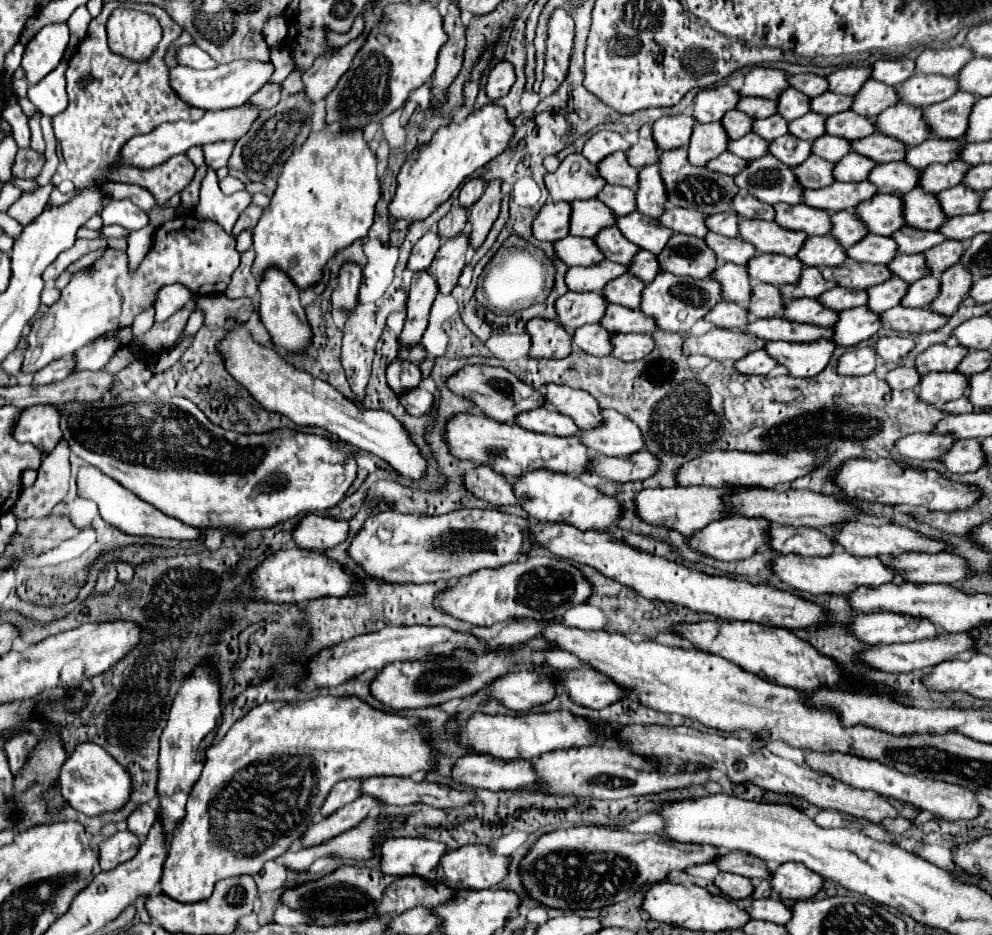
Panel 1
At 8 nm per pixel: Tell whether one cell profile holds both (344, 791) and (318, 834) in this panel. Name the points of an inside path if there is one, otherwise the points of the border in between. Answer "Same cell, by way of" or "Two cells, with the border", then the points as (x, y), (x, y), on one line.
Two cells, with the border (323, 818), (330, 816), (339, 808), (351, 804), (351, 802), (354, 802), (362, 795)

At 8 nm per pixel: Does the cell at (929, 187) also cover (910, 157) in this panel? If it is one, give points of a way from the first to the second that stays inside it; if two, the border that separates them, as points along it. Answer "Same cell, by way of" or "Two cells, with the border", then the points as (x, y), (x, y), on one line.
Two cells, with the border (920, 171), (927, 168), (927, 166), (932, 166), (933, 164), (938, 163), (946, 164), (947, 162), (952, 162), (956, 159)

